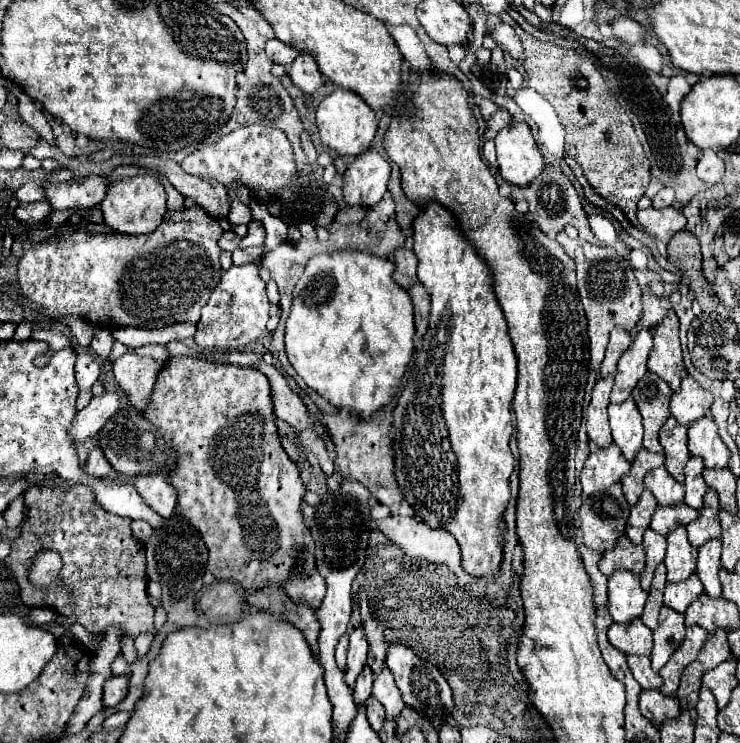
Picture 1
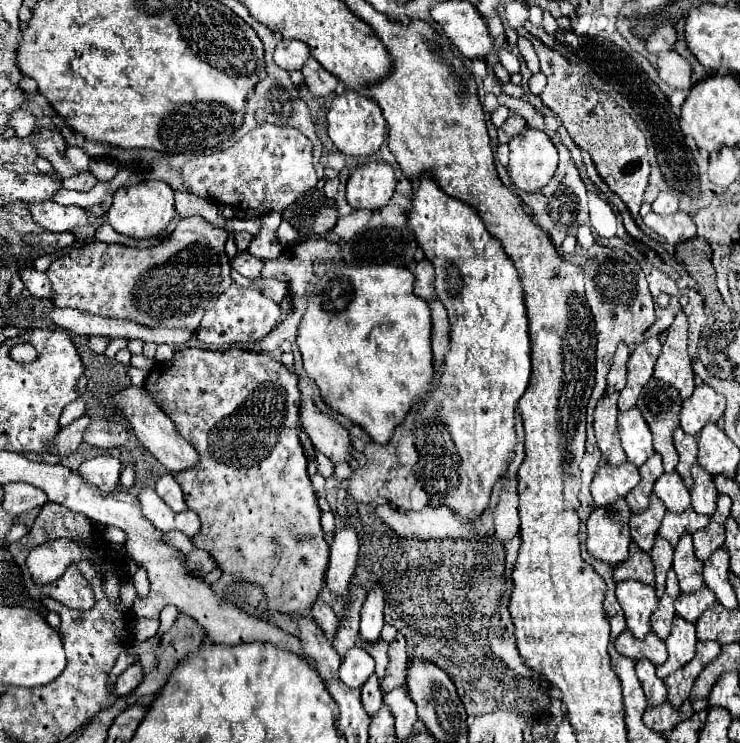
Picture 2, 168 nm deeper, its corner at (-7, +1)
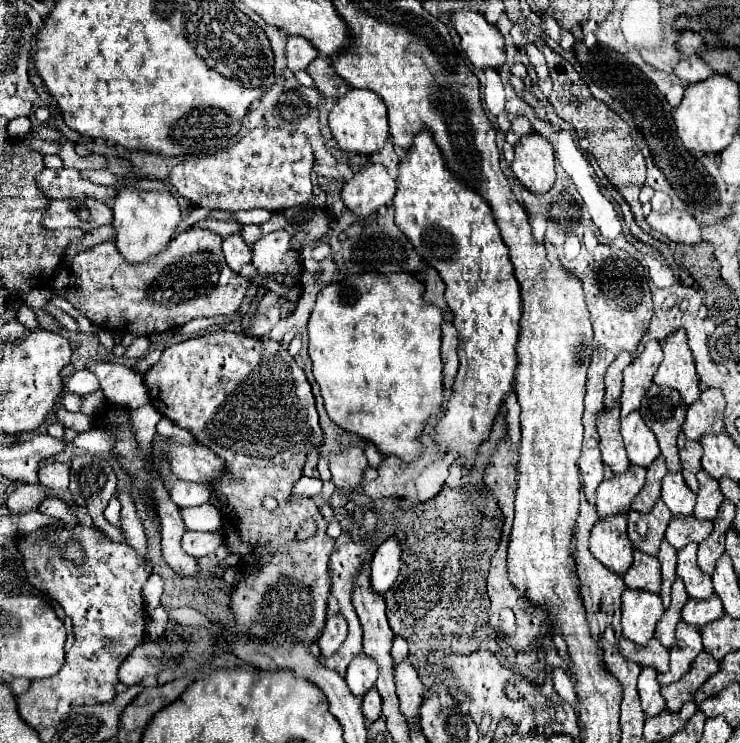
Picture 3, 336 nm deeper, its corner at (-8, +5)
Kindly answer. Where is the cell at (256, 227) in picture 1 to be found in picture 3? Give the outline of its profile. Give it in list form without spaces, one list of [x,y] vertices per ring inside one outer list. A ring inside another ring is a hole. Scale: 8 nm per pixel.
[[[272,231],[252,245],[252,253],[254,253],[252,263],[262,275],[282,273],[284,271],[282,259],[288,249],[290,249],[290,233]]]

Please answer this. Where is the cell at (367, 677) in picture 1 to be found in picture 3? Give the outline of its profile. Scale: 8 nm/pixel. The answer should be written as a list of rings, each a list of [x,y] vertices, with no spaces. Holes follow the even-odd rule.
[[[372,687],[366,695],[364,695],[364,701],[362,701],[362,713],[366,717],[366,721],[376,721],[380,717],[380,711],[382,711],[382,697],[378,693],[376,687]]]

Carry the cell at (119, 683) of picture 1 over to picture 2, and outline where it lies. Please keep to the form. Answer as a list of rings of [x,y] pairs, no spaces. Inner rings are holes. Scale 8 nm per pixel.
[[[133,663],[129,669],[125,669],[125,671],[119,675],[119,679],[117,679],[117,683],[115,683],[115,693],[117,693],[117,695],[127,695],[127,693],[131,693],[131,691],[141,683],[141,679],[143,679],[143,669],[141,669],[139,663]]]

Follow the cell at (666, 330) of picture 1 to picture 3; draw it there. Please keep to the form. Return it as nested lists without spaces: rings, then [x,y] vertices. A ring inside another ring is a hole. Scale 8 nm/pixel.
[[[682,327],[662,341],[664,359],[654,375],[654,383],[676,389],[682,395],[682,399],[690,405],[698,399],[700,389],[698,375],[694,369],[694,357],[686,341],[688,337]]]

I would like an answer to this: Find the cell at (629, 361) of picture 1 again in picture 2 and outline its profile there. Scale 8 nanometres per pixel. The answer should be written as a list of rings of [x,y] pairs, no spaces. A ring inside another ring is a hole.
[[[647,339],[631,353],[629,365],[627,365],[627,385],[619,395],[619,411],[633,409],[641,389],[647,385],[647,381],[653,375],[653,365],[661,353],[659,339]]]

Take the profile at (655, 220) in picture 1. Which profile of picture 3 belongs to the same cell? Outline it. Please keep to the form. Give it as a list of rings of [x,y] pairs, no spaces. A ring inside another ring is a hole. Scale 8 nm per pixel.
[[[672,209],[668,213],[650,213],[646,217],[648,225],[658,233],[666,235],[674,243],[700,243],[700,225],[688,211]]]

